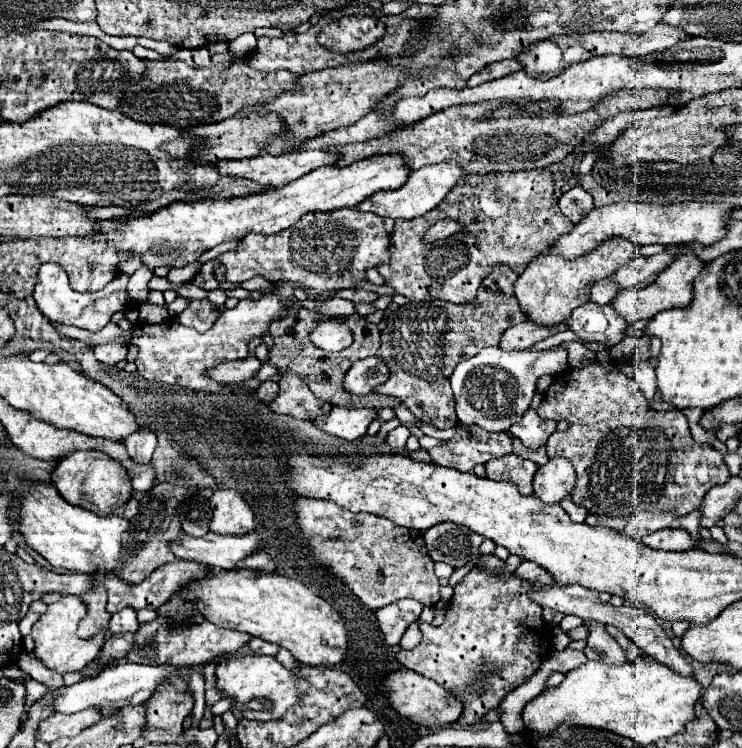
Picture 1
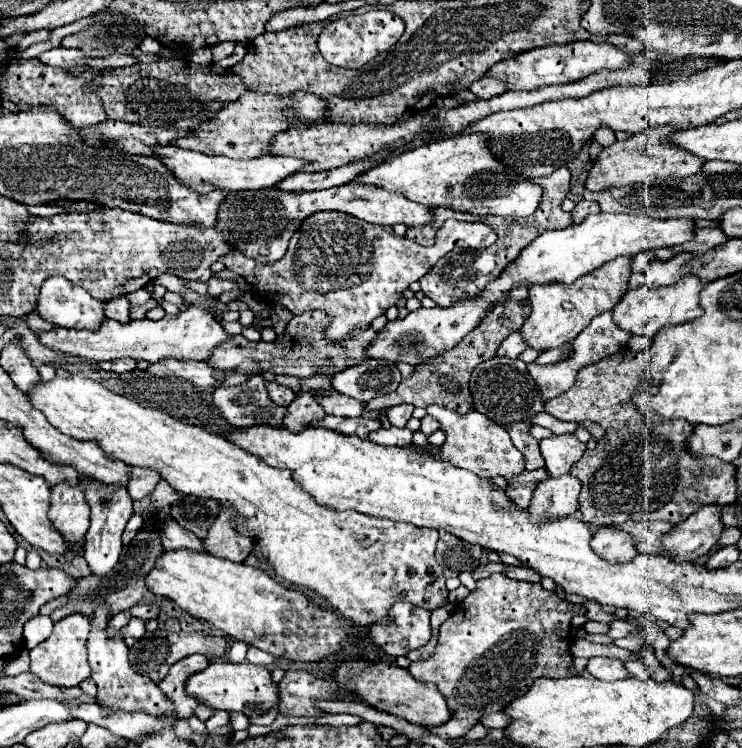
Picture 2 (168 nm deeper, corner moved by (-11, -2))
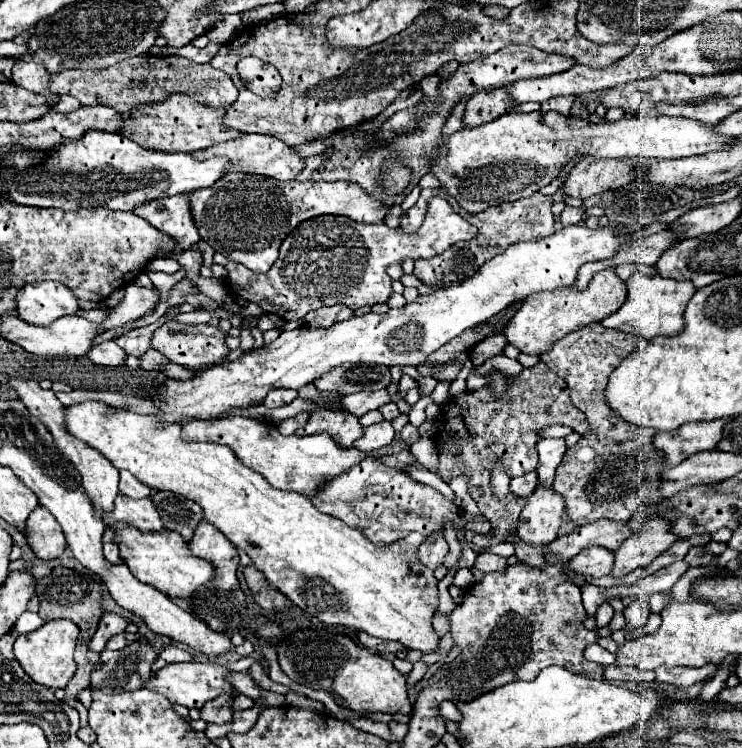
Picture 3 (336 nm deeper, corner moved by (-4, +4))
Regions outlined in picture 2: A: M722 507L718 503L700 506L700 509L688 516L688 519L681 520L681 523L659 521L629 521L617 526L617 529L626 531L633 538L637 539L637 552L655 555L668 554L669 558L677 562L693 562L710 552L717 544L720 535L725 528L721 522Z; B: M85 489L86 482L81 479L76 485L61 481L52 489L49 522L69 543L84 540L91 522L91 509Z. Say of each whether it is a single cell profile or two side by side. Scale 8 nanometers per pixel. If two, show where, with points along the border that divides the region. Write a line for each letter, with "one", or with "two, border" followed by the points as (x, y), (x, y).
A: two, border (676, 524), (660, 540), (661, 547), (666, 552)
B: one

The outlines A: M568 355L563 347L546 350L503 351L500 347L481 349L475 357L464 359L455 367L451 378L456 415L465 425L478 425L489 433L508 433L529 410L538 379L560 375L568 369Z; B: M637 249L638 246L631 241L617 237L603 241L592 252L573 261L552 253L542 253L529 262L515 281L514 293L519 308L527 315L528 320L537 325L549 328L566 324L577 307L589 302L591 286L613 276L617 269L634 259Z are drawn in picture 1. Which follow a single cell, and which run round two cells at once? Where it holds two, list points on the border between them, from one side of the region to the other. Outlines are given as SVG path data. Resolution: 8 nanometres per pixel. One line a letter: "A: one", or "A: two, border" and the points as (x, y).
A: one
B: one

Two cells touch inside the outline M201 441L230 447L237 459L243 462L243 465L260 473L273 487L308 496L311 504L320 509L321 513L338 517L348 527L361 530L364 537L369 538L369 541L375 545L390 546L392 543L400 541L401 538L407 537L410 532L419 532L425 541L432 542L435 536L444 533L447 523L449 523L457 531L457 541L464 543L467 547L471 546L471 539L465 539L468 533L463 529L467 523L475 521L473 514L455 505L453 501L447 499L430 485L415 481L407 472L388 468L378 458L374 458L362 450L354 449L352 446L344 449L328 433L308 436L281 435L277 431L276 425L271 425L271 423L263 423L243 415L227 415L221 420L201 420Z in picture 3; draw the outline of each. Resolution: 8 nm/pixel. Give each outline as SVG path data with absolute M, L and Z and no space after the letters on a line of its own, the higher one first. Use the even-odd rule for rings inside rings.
M227 415L215 421L201 420L201 441L230 447L243 465L260 473L273 487L301 493L302 496L314 496L321 490L324 480L340 476L340 473L348 472L348 469L370 457L370 454L352 446L344 449L328 433L281 435L276 425L243 415Z
M373 456L366 457L340 476L324 480L321 490L308 498L321 513L338 517L348 527L361 530L364 537L378 546L390 546L410 532L419 532L425 541L432 542L435 536L444 533L447 523L457 531L458 542L471 546L471 539L465 539L468 533L463 529L467 523L475 521L473 514L455 505L430 485L415 481L407 472L388 468Z

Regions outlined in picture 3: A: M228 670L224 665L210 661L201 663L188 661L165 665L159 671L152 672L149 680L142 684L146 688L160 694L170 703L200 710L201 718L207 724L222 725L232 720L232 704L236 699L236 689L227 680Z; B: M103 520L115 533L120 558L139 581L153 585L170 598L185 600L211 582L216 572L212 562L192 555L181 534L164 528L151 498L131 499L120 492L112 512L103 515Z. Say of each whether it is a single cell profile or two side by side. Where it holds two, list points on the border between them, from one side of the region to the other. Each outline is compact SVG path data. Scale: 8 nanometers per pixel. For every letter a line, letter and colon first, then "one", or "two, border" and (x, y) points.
A: two, border (235, 695), (224, 694), (215, 696), (200, 710)
B: two, border (110, 528), (114, 524), (122, 522), (133, 525), (141, 531), (158, 531), (164, 528)

